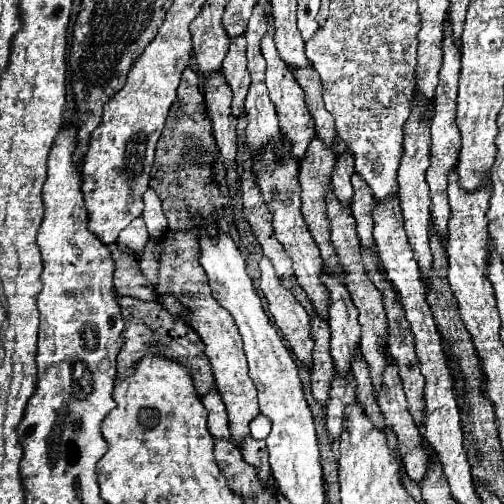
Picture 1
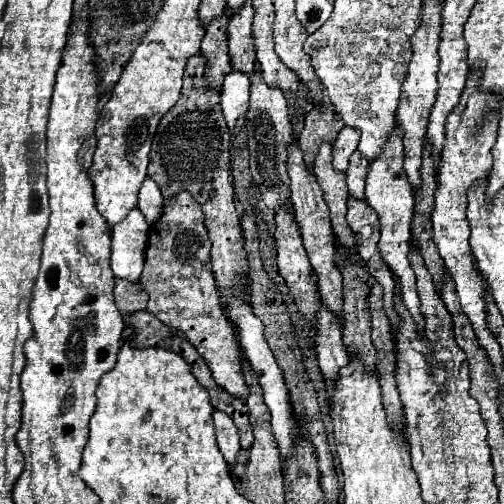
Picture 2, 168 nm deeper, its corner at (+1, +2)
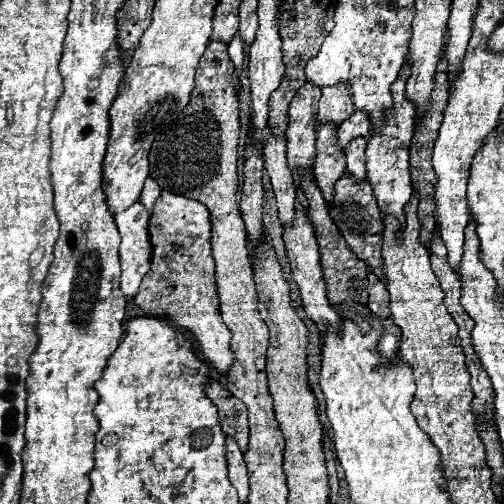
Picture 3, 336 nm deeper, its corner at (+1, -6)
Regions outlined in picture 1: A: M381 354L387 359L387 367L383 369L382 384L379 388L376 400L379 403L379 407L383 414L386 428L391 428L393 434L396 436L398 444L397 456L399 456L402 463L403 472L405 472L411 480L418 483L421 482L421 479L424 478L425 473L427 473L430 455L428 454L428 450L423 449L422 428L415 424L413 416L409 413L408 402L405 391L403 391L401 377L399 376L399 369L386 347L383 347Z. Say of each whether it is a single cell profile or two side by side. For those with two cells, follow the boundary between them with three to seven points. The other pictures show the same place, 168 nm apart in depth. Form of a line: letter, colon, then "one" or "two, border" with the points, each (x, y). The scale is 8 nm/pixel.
A: one

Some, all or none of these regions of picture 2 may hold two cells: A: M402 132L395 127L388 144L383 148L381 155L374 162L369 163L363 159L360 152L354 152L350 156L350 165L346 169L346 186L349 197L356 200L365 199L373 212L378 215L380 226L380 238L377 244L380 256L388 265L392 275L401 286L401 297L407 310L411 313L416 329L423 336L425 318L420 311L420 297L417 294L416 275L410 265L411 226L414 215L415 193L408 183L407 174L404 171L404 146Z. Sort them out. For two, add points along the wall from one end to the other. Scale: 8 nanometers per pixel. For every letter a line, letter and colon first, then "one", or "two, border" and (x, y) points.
A: two, border (369, 163), (364, 182), (365, 198)

